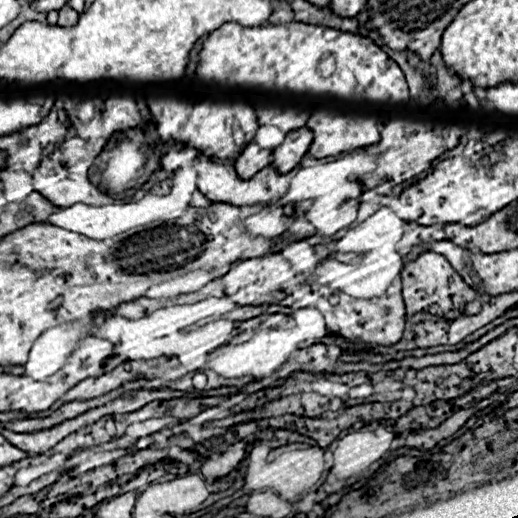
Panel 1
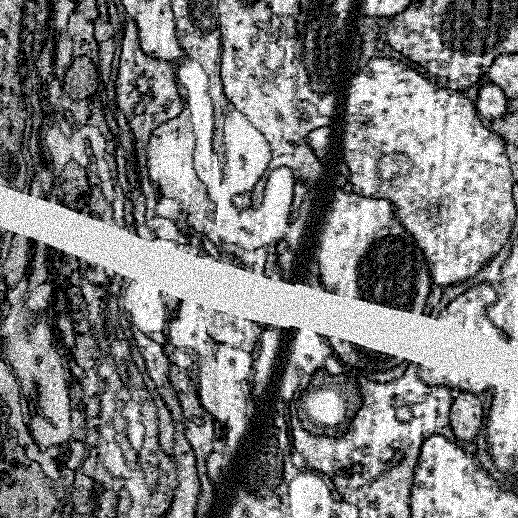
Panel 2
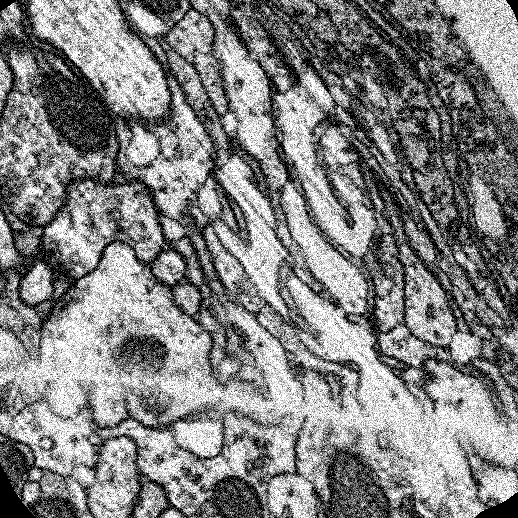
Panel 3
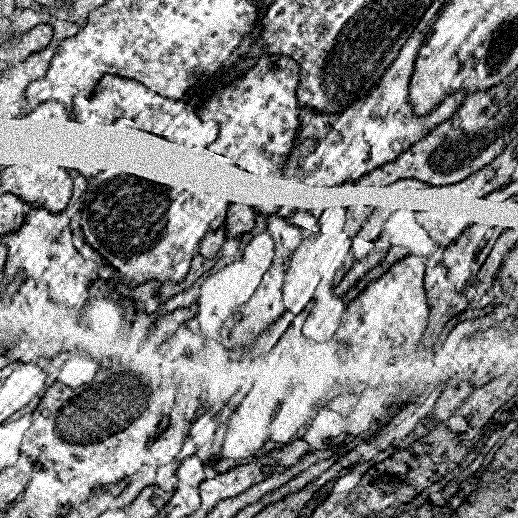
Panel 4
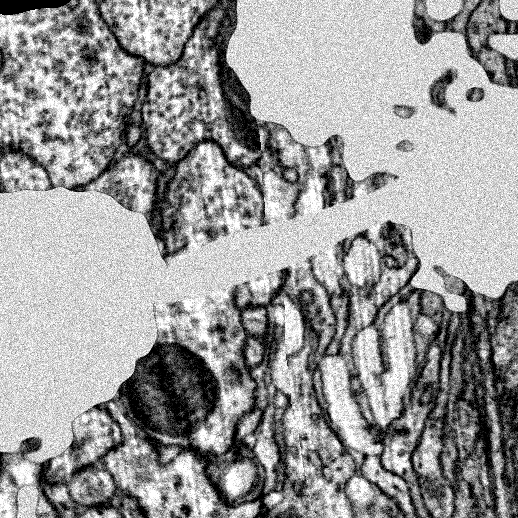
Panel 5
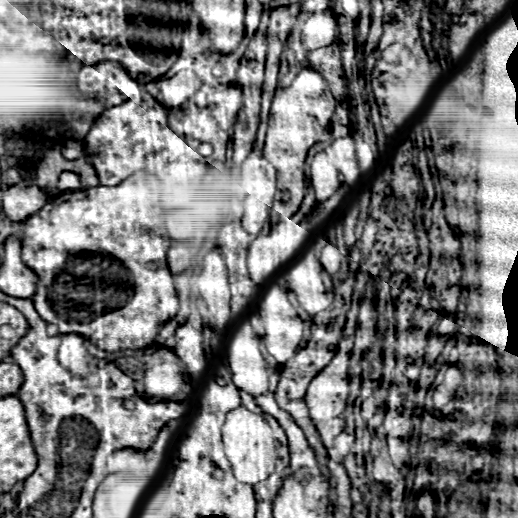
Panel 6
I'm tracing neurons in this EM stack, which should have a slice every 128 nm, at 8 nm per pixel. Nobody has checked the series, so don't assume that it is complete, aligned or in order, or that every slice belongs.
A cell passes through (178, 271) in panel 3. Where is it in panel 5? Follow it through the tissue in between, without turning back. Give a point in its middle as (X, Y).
(254, 318)

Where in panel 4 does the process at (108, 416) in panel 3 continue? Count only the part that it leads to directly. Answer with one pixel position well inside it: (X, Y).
(177, 34)

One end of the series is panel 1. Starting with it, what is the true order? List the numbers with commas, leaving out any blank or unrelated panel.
1, 2, 4, 5, 6, 3

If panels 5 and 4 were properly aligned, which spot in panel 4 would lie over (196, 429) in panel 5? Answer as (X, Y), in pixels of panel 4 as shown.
(115, 255)

